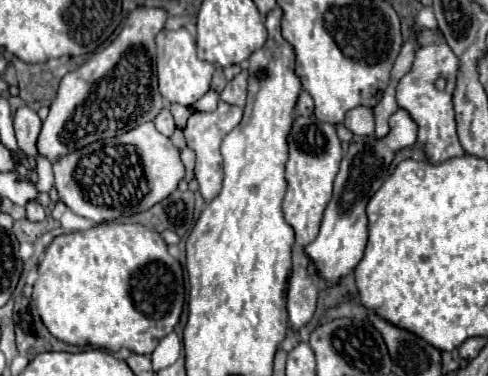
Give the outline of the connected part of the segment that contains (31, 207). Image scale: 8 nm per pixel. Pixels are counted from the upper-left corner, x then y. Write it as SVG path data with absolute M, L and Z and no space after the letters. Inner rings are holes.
M28 201L28 205L26 205L26 217L30 221L42 221L42 219L46 219L46 207L40 205L38 201Z

